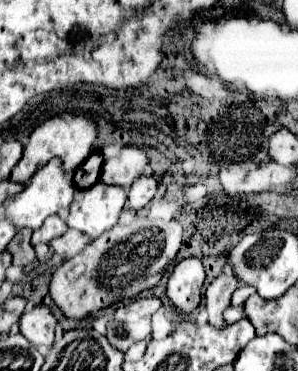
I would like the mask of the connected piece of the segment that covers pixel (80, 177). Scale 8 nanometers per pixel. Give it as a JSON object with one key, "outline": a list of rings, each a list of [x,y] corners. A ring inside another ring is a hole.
{"outline":[[[95,151],[95,153],[81,165],[81,169],[77,169],[75,175],[73,175],[73,183],[77,185],[77,189],[89,189],[89,187],[99,179],[101,165],[103,165],[103,155],[101,155],[101,151]]]}

